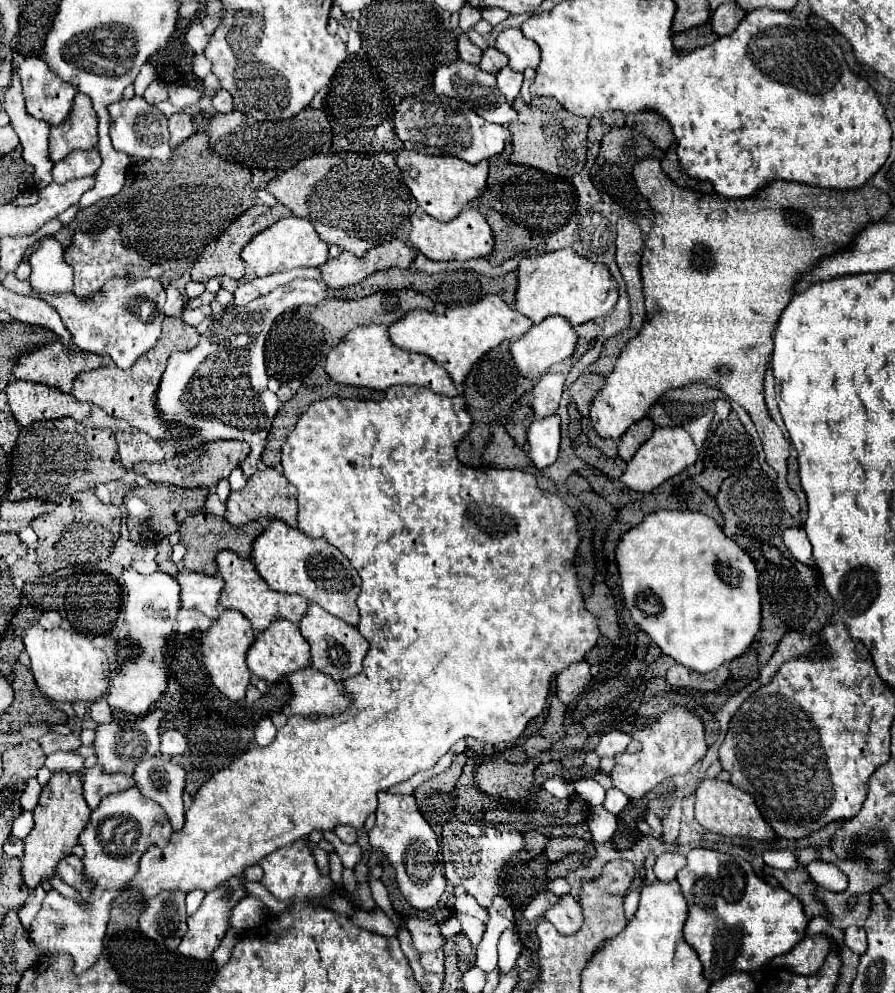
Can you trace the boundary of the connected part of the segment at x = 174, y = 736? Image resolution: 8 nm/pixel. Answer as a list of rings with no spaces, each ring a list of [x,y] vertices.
[[[165,731],[161,735],[161,753],[163,755],[181,755],[187,747],[185,737],[179,731]]]

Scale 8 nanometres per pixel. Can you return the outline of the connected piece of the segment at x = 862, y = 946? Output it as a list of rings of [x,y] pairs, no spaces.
[[[847,927],[845,929],[845,945],[853,951],[863,955],[867,949],[867,935],[863,927]]]

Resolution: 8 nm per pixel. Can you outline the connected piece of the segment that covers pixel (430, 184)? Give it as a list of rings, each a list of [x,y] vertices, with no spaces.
[[[399,151],[395,157],[397,167],[403,171],[405,185],[417,203],[435,217],[437,221],[451,221],[457,213],[475,197],[479,197],[487,187],[487,161],[471,165],[453,155],[421,155],[417,151]]]

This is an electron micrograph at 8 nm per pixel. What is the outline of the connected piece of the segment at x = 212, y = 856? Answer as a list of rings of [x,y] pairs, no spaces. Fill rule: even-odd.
[[[397,385],[397,387],[391,387],[391,389],[385,391],[385,397],[383,397],[381,401],[357,401],[357,399],[337,399],[337,397],[323,399],[323,401],[313,403],[313,405],[301,415],[301,419],[297,421],[293,433],[287,437],[287,443],[283,445],[283,459],[281,459],[283,475],[285,475],[285,477],[297,487],[297,501],[299,501],[299,515],[297,515],[297,521],[299,521],[299,529],[301,529],[303,533],[307,533],[309,537],[325,537],[325,539],[327,539],[331,545],[335,545],[335,547],[337,547],[347,559],[351,559],[351,565],[357,567],[357,571],[359,571],[359,575],[361,575],[361,579],[363,579],[361,595],[359,595],[359,599],[357,599],[357,607],[359,607],[359,611],[361,611],[359,631],[361,631],[361,633],[365,635],[365,639],[369,641],[369,651],[367,651],[365,661],[363,661],[363,671],[361,671],[359,675],[355,675],[355,677],[351,677],[351,679],[345,681],[345,687],[347,687],[347,691],[349,691],[351,697],[353,697],[353,703],[351,703],[351,707],[347,709],[347,713],[337,715],[337,717],[323,717],[323,719],[317,719],[317,721],[309,721],[309,719],[303,719],[303,717],[291,717],[291,719],[285,723],[285,727],[281,727],[281,729],[277,731],[277,737],[275,737],[275,741],[273,741],[271,745],[267,745],[267,747],[253,747],[253,749],[245,751],[237,761],[233,761],[229,767],[217,771],[209,781],[205,781],[205,783],[201,785],[201,789],[193,795],[193,803],[191,803],[191,807],[189,807],[187,813],[185,813],[185,825],[183,825],[183,829],[171,833],[169,845],[165,845],[165,847],[151,845],[151,847],[143,853],[135,877],[123,887],[123,893],[127,893],[127,891],[137,891],[137,893],[141,893],[143,909],[147,907],[147,901],[149,901],[151,897],[155,897],[155,895],[159,895],[159,893],[163,893],[163,891],[169,891],[169,893],[183,891],[183,893],[187,895],[187,893],[191,893],[191,891],[195,891],[195,889],[201,889],[201,891],[209,893],[209,891],[217,889],[221,883],[225,883],[227,879],[241,875],[243,869],[245,869],[247,865],[257,863],[259,859],[263,859],[265,855],[273,853],[275,849],[285,847],[287,843],[293,843],[293,841],[297,841],[297,839],[301,839],[301,837],[307,837],[311,831],[333,831],[335,825],[351,825],[351,827],[357,829],[358,839],[356,843],[364,852],[362,859],[355,866],[354,872],[358,883],[366,882],[366,875],[370,870],[367,862],[371,854],[371,847],[369,844],[368,833],[363,827],[365,827],[365,819],[377,809],[377,793],[379,793],[379,791],[387,791],[391,785],[401,783],[401,781],[409,779],[411,775],[415,775],[415,773],[419,773],[419,771],[431,769],[431,767],[433,767],[433,765],[435,765],[435,763],[437,763],[437,761],[439,761],[439,759],[451,749],[451,745],[453,745],[455,741],[463,739],[463,737],[475,737],[475,739],[481,739],[481,741],[491,743],[491,745],[495,745],[495,743],[513,743],[513,741],[523,733],[525,725],[527,725],[531,719],[535,719],[537,715],[541,715],[541,711],[545,709],[545,703],[547,703],[545,699],[547,699],[547,693],[549,693],[551,677],[555,677],[557,673],[561,673],[563,669],[567,669],[571,663],[583,661],[585,653],[597,643],[597,639],[599,639],[597,619],[595,619],[595,617],[583,607],[583,595],[581,595],[581,591],[579,591],[579,587],[577,587],[577,575],[575,575],[575,571],[573,571],[573,557],[575,557],[575,551],[577,551],[577,545],[579,545],[577,519],[575,519],[573,509],[567,507],[567,505],[565,505],[559,497],[555,497],[553,493],[545,493],[545,491],[541,491],[541,489],[537,487],[535,477],[533,477],[531,473],[517,471],[517,469],[467,467],[467,465],[459,463],[459,459],[457,459],[457,455],[455,455],[455,447],[457,447],[457,441],[469,431],[469,427],[471,427],[471,417],[469,417],[469,413],[465,411],[465,403],[463,403],[463,397],[461,397],[461,395],[457,395],[457,397],[445,397],[445,395],[437,395],[437,393],[433,393],[433,391],[427,389],[427,387],[415,387],[415,385]]]

